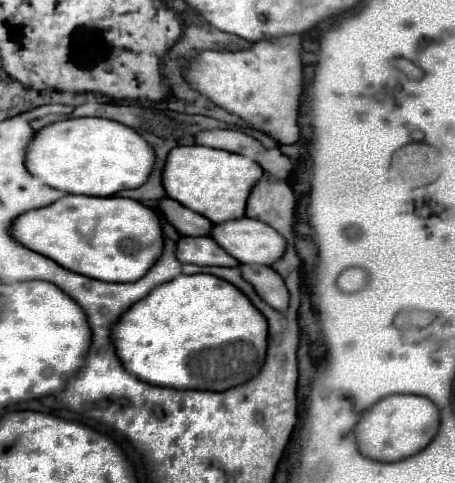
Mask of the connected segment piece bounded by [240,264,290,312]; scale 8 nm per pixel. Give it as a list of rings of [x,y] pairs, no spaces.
[[[242,264],[240,272],[256,288],[258,296],[266,304],[270,304],[278,312],[286,312],[288,310],[290,292],[286,290],[286,284],[284,284],[282,276],[276,270],[272,270],[268,266],[248,266],[248,264]]]

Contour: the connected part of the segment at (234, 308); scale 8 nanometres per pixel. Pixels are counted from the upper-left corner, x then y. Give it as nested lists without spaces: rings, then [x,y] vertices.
[[[180,274],[174,280],[154,288],[146,300],[136,302],[122,314],[112,330],[116,352],[128,372],[154,386],[178,390],[224,392],[252,380],[266,360],[268,322],[260,310],[234,284],[212,274]]]

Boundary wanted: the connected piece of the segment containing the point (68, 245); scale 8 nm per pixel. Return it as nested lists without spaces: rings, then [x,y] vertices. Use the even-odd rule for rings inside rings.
[[[68,194],[46,208],[30,210],[16,218],[12,224],[12,232],[12,236],[30,250],[36,250],[46,258],[54,258],[54,262],[72,272],[104,282],[136,282],[146,274],[146,270],[150,270],[150,266],[154,266],[154,262],[158,262],[158,254],[162,254],[164,250],[164,234],[158,214],[132,198],[118,196],[94,198]]]

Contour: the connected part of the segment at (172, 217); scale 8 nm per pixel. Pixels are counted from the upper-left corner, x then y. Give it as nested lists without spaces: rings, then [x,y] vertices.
[[[172,198],[160,200],[160,208],[162,208],[166,220],[184,236],[210,236],[210,232],[214,228],[214,224],[208,218],[192,212],[190,208],[184,208],[182,204],[178,204]]]

